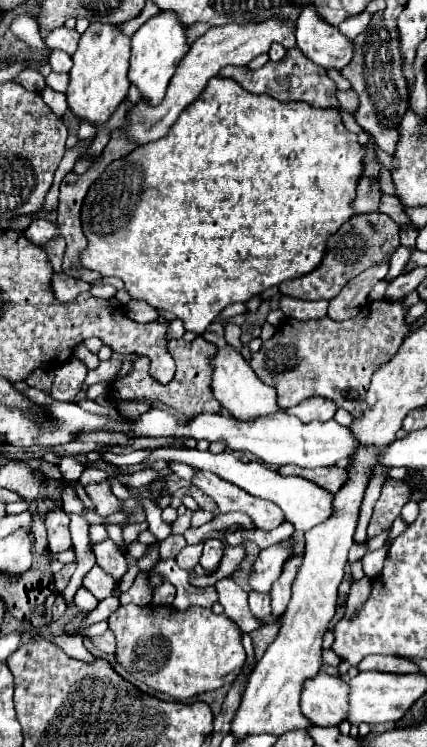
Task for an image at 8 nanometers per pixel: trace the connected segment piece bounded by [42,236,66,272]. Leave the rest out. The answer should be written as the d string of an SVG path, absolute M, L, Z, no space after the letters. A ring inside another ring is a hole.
M52 238L52 240L48 240L44 246L42 246L48 254L48 262L52 264L52 268L54 268L54 272L62 272L62 268L60 268L60 264L62 264L62 256L64 256L64 248L66 248L66 244L64 244L64 238Z

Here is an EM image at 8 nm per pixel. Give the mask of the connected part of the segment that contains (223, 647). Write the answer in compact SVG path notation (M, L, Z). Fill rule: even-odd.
M120 606L110 618L110 630L114 632L118 640L118 650L116 650L116 660L124 664L134 678L138 678L142 684L150 686L152 690L166 692L168 696L176 700L186 700L196 694L208 692L222 688L224 684L232 684L238 674L242 674L244 662L246 662L246 652L242 646L242 630L238 628L236 622L230 618L216 616L210 608L202 606L190 606L188 610L180 612L174 610L172 606Z

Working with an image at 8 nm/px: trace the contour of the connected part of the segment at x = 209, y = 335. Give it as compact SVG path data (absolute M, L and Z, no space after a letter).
M213 322L202 334L205 340L214 342L217 348L221 349L227 346L227 342L224 338L224 327L222 324Z

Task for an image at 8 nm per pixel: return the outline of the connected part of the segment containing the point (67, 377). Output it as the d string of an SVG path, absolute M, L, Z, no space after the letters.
M68 358L66 364L62 364L58 370L56 370L56 378L54 378L54 384L52 384L52 398L56 400L62 400L62 402L72 402L74 396L80 392L82 388L82 382L86 378L86 364L78 358Z

